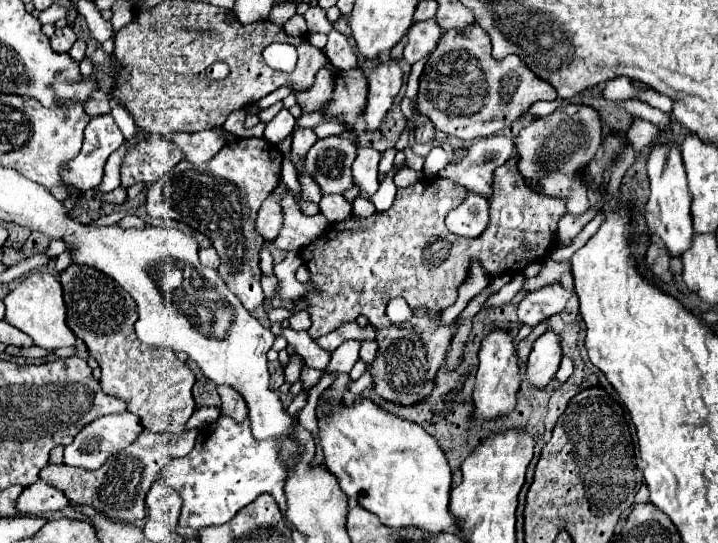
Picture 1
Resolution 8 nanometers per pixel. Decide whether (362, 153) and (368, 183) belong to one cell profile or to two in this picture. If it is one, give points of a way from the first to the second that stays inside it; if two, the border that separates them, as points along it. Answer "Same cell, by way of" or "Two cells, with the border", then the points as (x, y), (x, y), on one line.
Same cell, by way of (362, 168)

